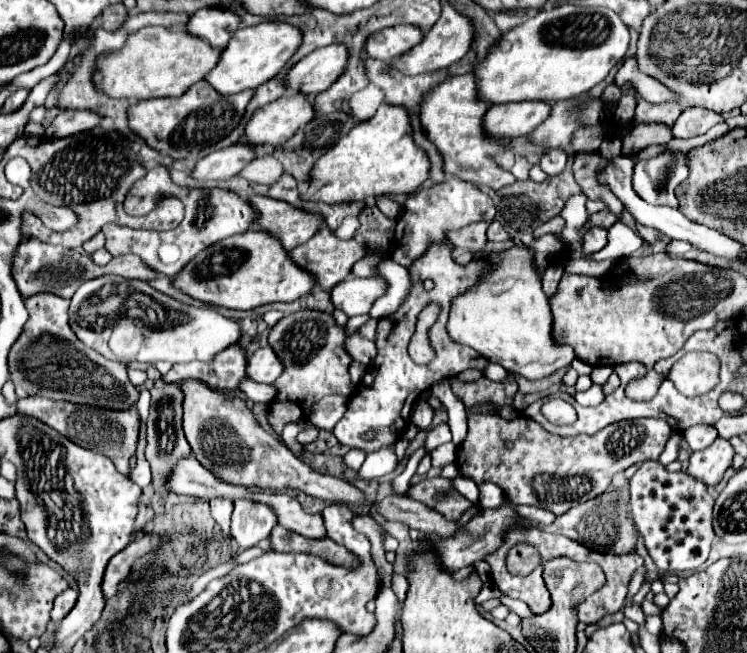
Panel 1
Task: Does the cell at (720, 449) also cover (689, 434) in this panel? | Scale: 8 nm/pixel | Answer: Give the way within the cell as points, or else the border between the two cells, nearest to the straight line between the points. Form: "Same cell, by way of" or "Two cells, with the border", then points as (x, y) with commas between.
Two cells, with the border (691, 452), (696, 452), (705, 449), (706, 447), (709, 447), (709, 444), (712, 444), (719, 436)

